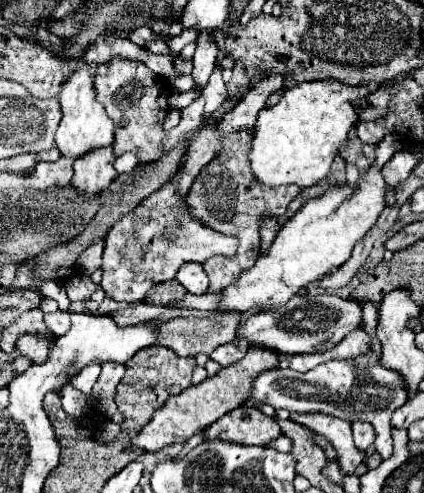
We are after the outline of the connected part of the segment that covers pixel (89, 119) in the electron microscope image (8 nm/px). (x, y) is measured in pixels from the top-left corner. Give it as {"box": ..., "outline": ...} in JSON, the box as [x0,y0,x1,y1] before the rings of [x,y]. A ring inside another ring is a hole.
{"box":[55,62,113,158],"outline":[[[85,62],[79,64],[79,68],[71,74],[71,78],[61,86],[61,92],[59,92],[63,120],[55,134],[55,146],[63,156],[69,156],[69,158],[81,158],[83,154],[87,154],[95,148],[113,144],[113,122],[105,114],[103,104],[95,100],[93,74],[89,68],[91,66]]]}

